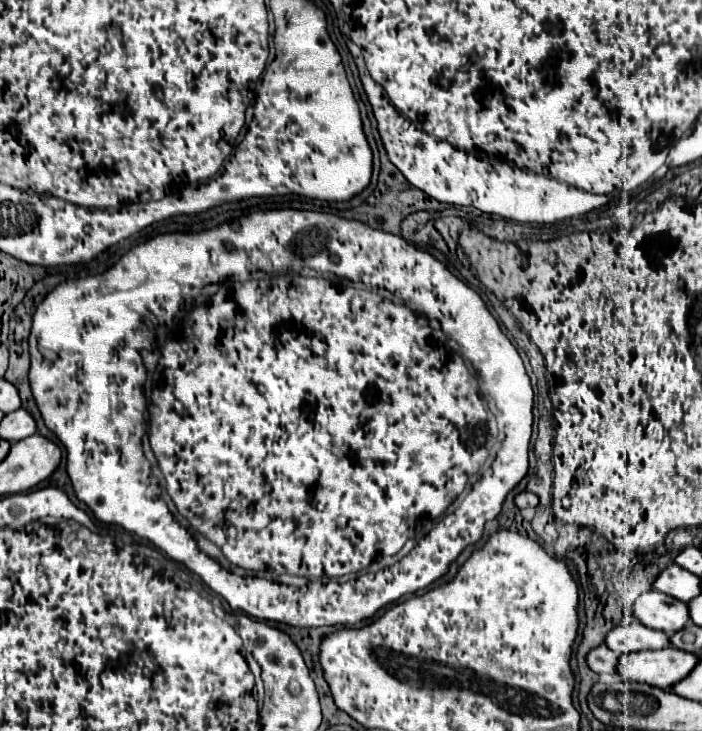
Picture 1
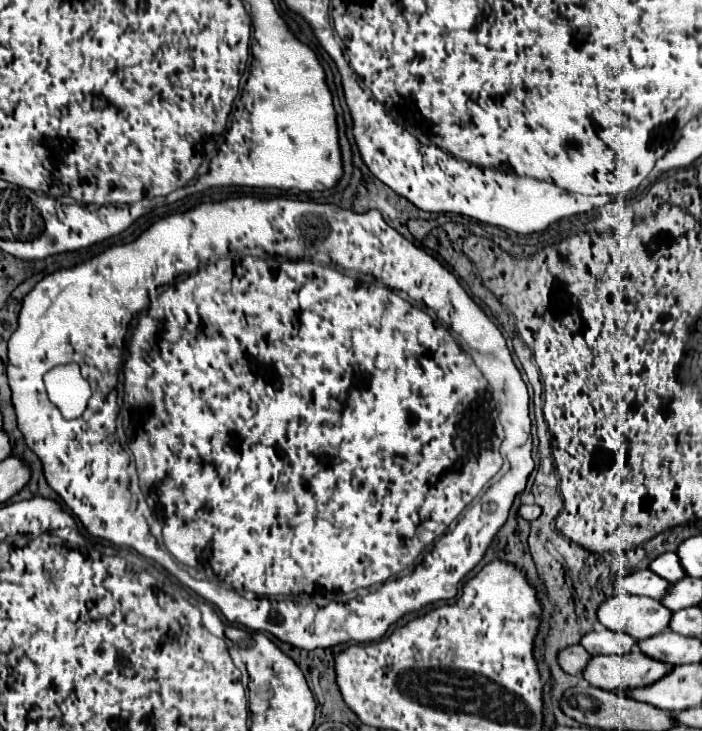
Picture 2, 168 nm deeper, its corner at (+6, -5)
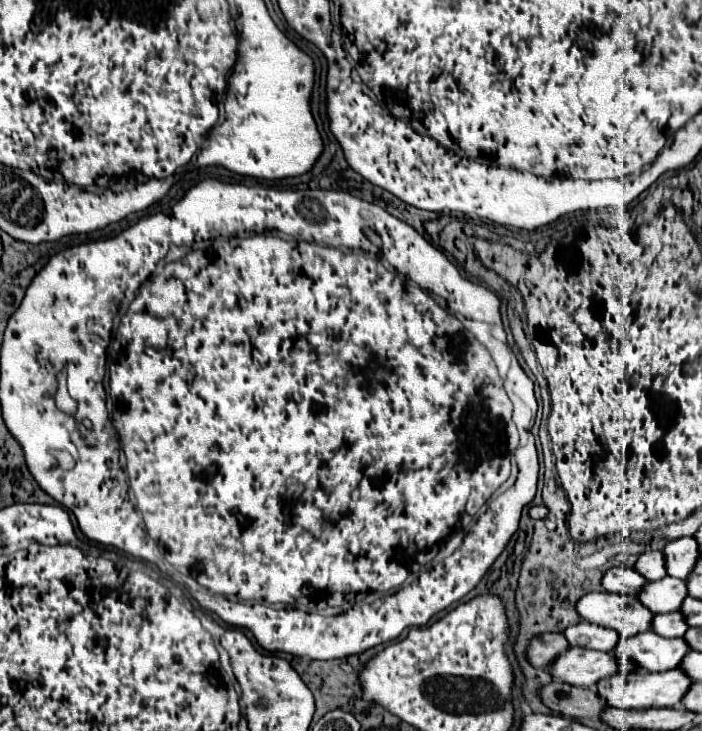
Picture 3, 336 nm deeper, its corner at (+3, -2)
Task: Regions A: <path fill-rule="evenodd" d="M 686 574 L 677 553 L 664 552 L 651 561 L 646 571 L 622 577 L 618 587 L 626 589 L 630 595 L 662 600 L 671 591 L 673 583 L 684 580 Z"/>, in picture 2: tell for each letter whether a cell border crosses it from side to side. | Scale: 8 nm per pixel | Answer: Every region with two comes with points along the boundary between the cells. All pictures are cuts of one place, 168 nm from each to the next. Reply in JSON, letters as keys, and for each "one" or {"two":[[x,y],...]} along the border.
{"A":{"two":[[649,567],[665,580],[669,580],[672,583]]}}

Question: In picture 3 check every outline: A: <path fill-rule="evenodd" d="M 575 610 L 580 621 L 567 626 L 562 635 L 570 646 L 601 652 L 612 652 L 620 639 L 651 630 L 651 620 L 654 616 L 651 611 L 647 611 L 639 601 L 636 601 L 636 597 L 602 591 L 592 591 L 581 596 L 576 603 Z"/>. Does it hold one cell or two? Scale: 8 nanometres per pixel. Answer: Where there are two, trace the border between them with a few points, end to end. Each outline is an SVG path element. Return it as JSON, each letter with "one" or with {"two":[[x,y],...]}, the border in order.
{"A":{"two":[[580,619],[597,625],[611,627],[620,638]]}}

